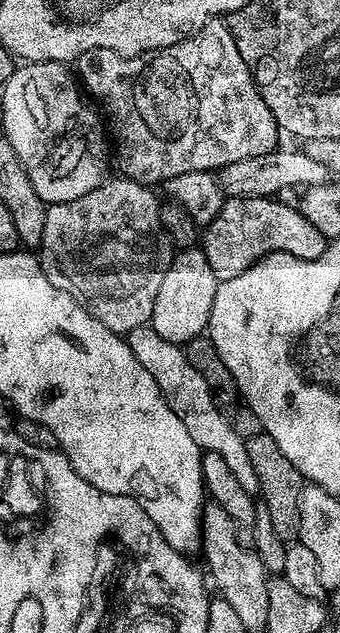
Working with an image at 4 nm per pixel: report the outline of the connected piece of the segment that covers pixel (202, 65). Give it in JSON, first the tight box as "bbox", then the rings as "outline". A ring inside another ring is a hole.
{"bbox":[77,21,281,184],"outline":[[[226,21],[206,22],[196,34],[188,34],[186,38],[174,42],[172,46],[166,46],[164,50],[156,50],[150,54],[138,54],[132,58],[121,56],[109,48],[92,48],[78,58],[78,66],[77,78],[82,89],[94,99],[105,119],[105,126],[109,131],[110,141],[113,143],[113,158],[114,161],[115,158],[119,161],[118,173],[135,182],[166,184],[173,176],[181,176],[185,172],[201,172],[202,170],[218,172],[225,164],[234,164],[237,160],[249,160],[249,156],[265,156],[271,150],[276,149],[278,142],[275,141],[281,138],[281,131],[279,125],[275,123],[273,112],[269,112],[261,92],[256,88],[251,69],[245,64],[245,60],[241,60],[241,52],[237,52],[237,44],[233,40],[230,25]]]}

